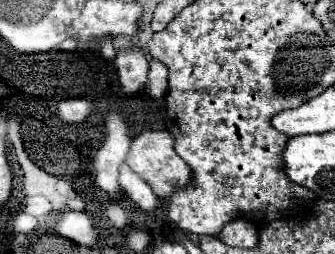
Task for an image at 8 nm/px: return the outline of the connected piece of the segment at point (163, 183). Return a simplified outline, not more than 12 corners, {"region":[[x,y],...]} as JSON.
{"region":[[144,131],[126,165],[158,197],[190,179],[170,131]]}

